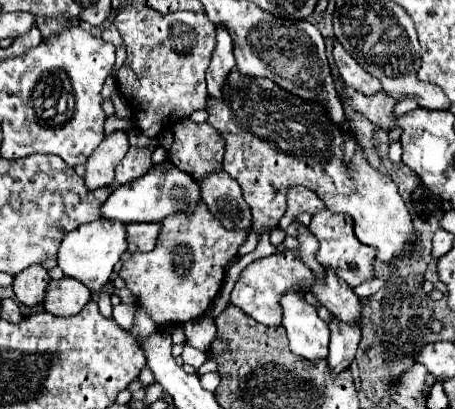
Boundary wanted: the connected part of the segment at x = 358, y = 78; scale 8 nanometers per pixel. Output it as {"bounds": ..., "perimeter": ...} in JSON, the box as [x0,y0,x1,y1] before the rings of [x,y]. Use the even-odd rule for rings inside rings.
{"bounds":[333,41,381,95],"perimeter":[[[335,41],[333,57],[335,57],[335,63],[339,67],[343,81],[349,87],[355,87],[355,91],[363,91],[363,95],[375,95],[375,91],[381,91],[379,79],[375,79],[363,67],[359,67],[359,63],[343,47],[339,47],[337,41]]]}

